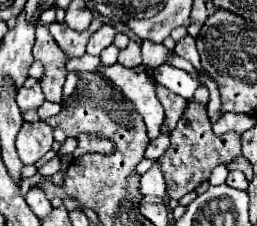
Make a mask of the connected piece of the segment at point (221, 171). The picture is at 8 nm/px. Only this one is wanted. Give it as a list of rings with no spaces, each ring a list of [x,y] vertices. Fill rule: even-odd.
[[[218,165],[211,172],[209,182],[211,186],[217,186],[226,182],[229,170],[227,165]]]

